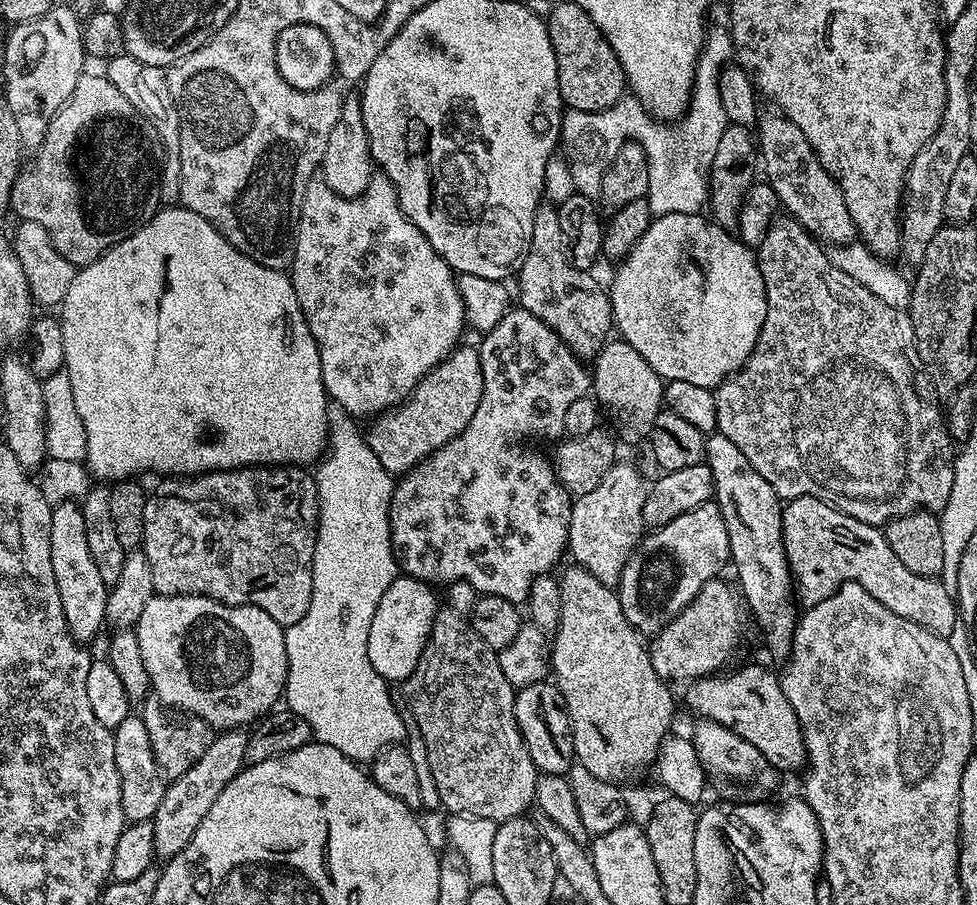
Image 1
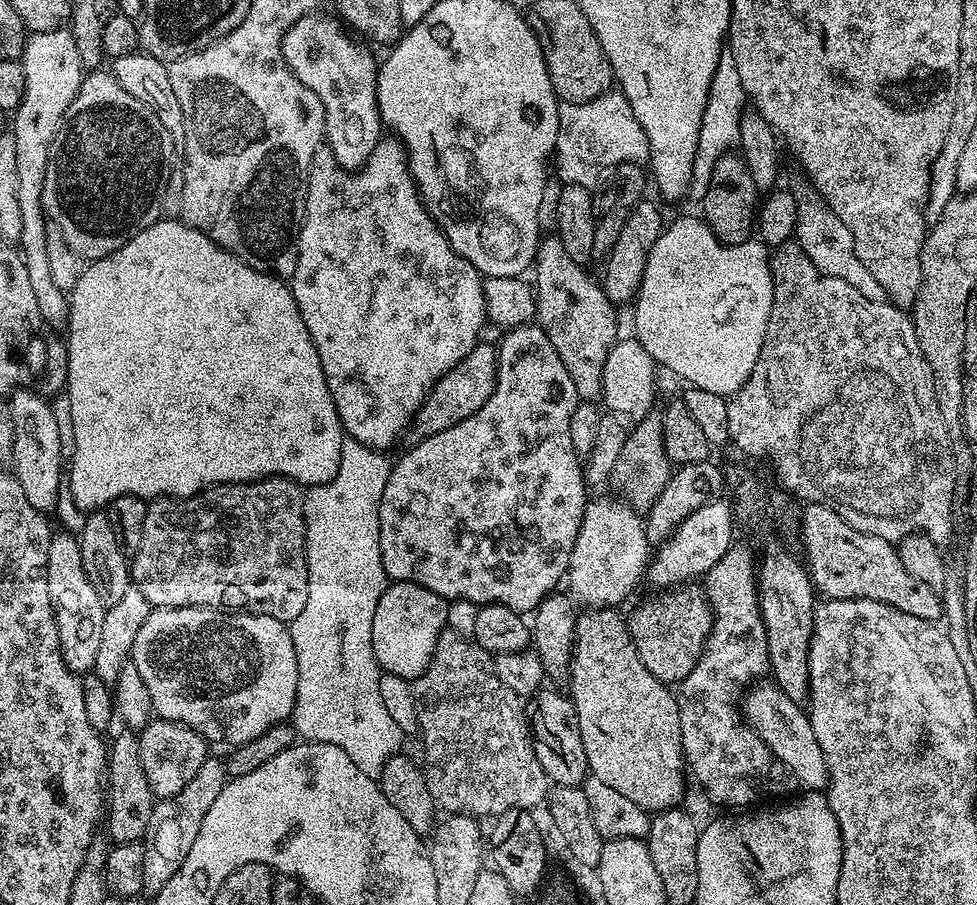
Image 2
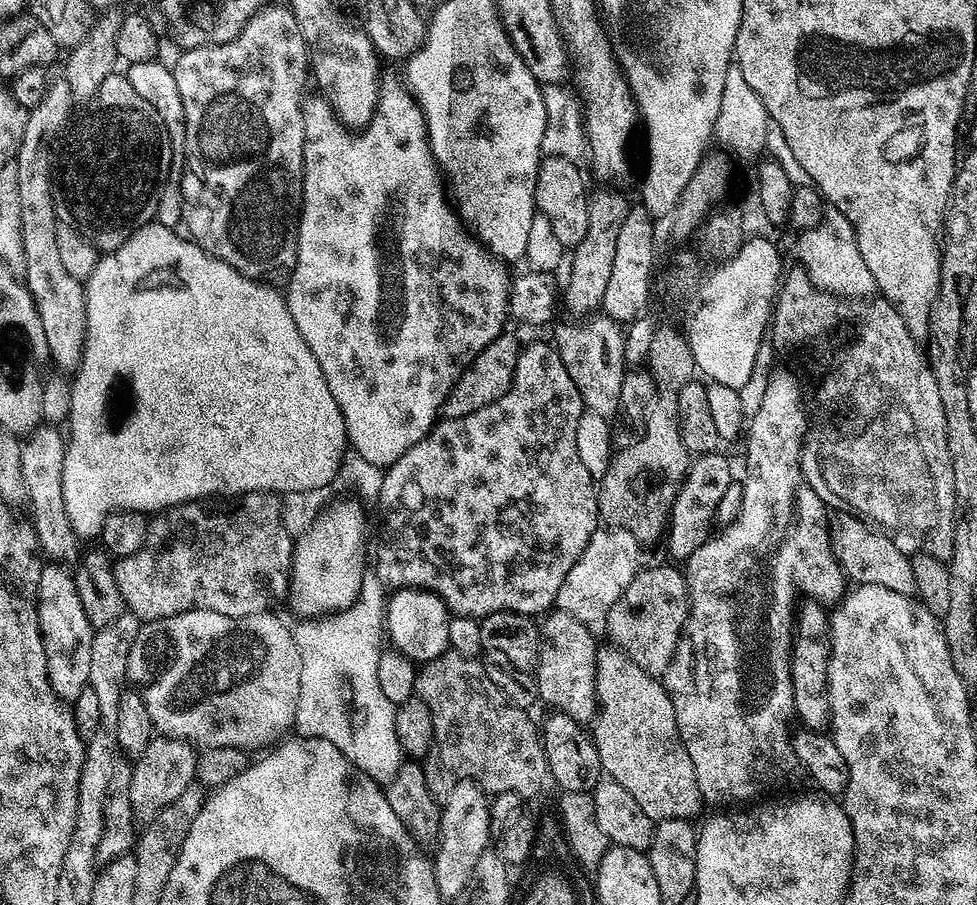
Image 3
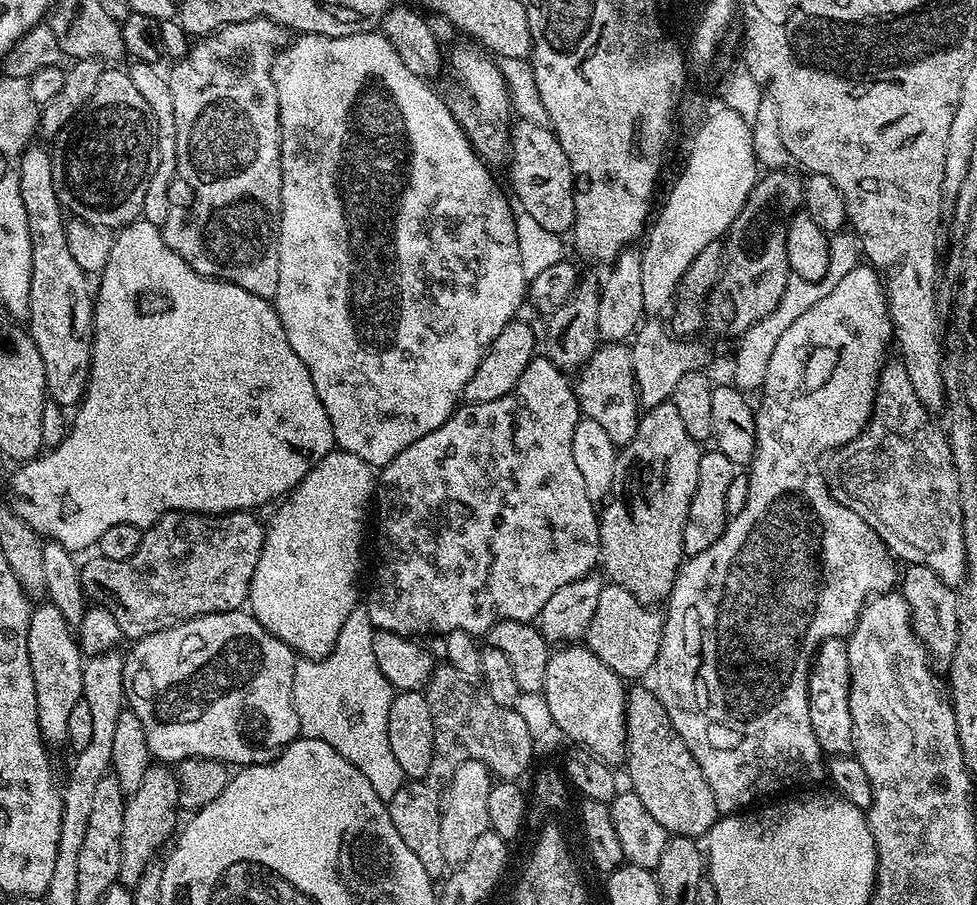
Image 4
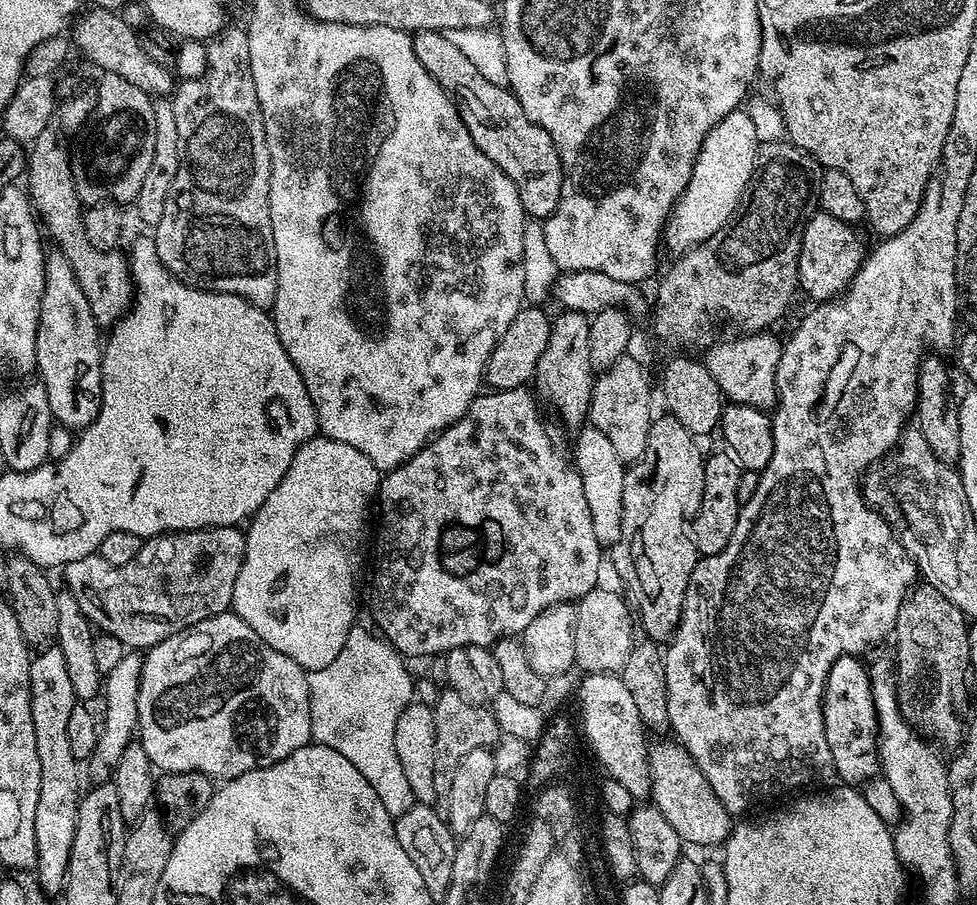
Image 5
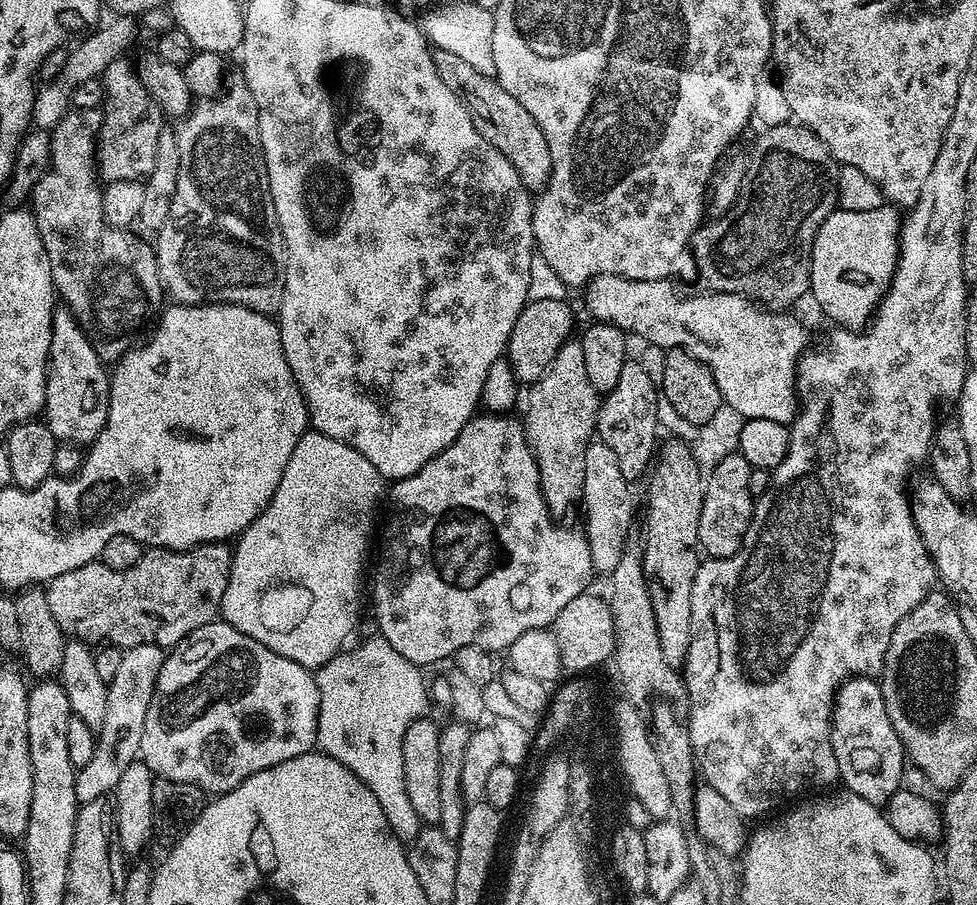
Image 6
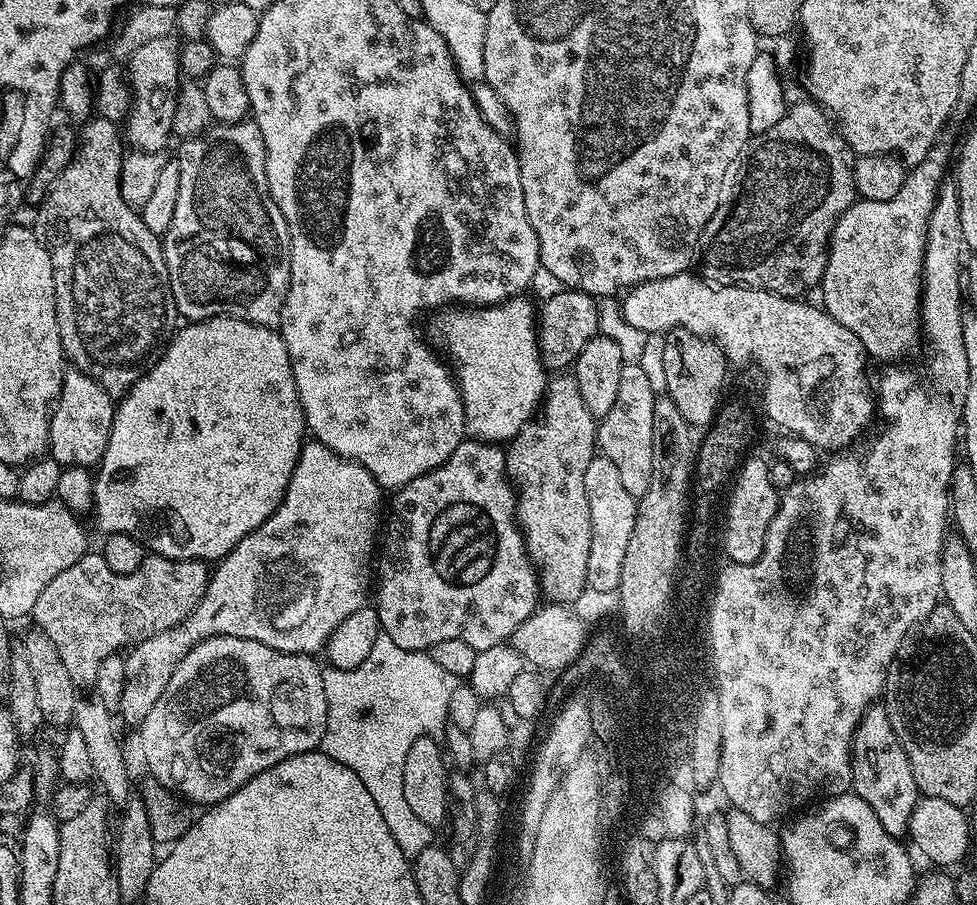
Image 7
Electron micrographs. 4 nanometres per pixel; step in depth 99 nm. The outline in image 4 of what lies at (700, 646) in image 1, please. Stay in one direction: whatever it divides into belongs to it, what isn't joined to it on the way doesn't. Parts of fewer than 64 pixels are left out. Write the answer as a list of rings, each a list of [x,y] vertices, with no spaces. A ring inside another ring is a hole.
[[[609,583],[596,597],[596,612],[586,625],[586,646],[621,678],[651,673],[664,636],[664,616],[656,612],[655,607],[637,602],[625,588]]]

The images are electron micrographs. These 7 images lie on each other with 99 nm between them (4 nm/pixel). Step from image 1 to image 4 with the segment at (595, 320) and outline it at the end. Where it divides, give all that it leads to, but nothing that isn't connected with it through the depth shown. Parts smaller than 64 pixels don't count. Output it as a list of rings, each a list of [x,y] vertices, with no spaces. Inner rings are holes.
[[[608,342],[597,347],[583,368],[579,369],[577,376],[580,377],[574,380],[574,391],[581,413],[587,419],[598,422],[598,426],[610,434],[613,444],[629,444],[638,430],[642,415],[629,345],[624,342]]]

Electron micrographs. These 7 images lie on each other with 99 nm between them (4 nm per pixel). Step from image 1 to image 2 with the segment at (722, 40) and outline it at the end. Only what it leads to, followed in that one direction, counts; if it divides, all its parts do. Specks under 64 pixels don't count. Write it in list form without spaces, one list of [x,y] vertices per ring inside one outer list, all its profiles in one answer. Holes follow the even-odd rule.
[[[724,50],[719,58],[717,69],[711,84],[710,96],[703,114],[701,129],[698,134],[697,152],[693,162],[691,195],[696,198],[704,196],[710,185],[713,166],[717,159],[726,154],[738,142],[740,116],[746,104],[744,87],[738,75],[737,63],[731,51]]]

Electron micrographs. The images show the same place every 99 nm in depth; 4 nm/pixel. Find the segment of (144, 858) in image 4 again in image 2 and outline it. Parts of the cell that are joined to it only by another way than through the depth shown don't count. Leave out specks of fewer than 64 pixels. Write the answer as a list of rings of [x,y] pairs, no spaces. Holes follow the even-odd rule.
[[[153,718],[138,735],[142,770],[146,770],[146,782],[150,782],[150,790],[157,801],[178,794],[178,790],[182,790],[182,786],[186,786],[186,782],[198,774],[202,762],[210,759],[209,741],[185,724]]]

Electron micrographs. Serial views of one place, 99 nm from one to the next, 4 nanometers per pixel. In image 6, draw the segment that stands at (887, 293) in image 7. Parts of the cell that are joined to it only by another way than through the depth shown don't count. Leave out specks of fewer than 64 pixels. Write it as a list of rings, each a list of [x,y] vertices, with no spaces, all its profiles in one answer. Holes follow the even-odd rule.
[[[887,202],[883,203],[880,208],[874,210],[846,210],[840,208],[835,212],[831,212],[826,218],[826,222],[822,222],[822,226],[818,230],[818,234],[814,238],[814,246],[812,247],[812,269],[810,270],[811,299],[816,299],[816,304],[829,316],[833,321],[833,325],[853,330],[860,330],[871,321],[876,307],[880,305],[880,301],[884,299],[884,295],[888,292],[888,288],[892,285],[892,279],[896,273],[896,263],[900,261],[900,230],[902,227],[902,212],[899,207],[893,206]]]

